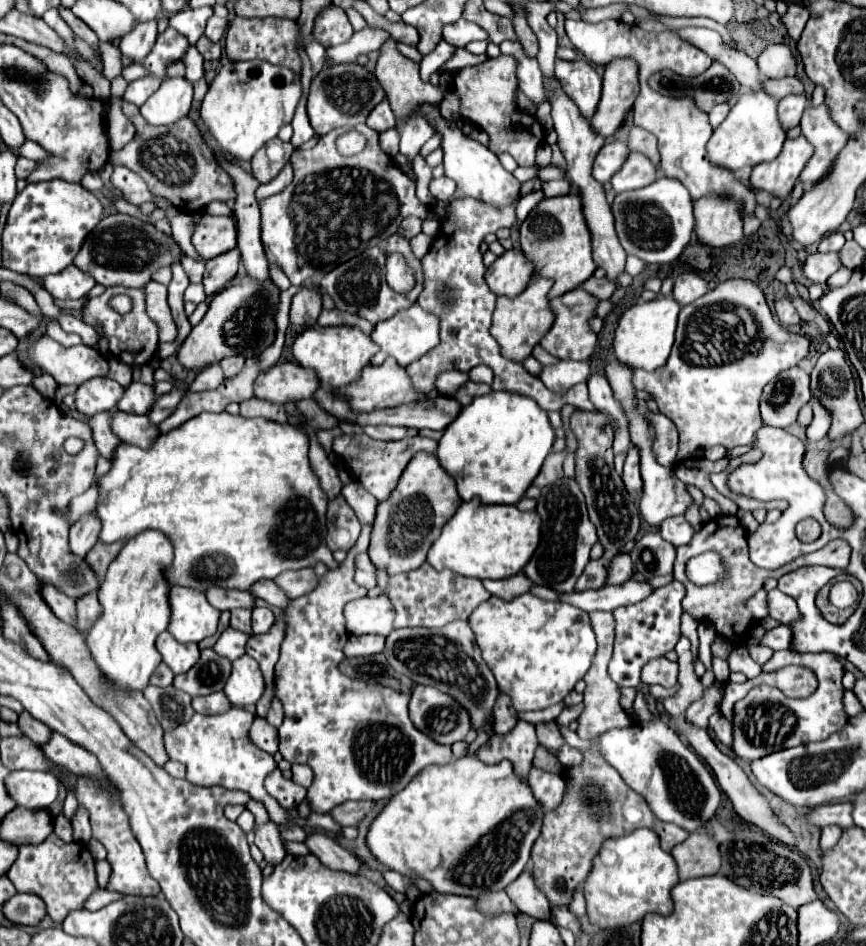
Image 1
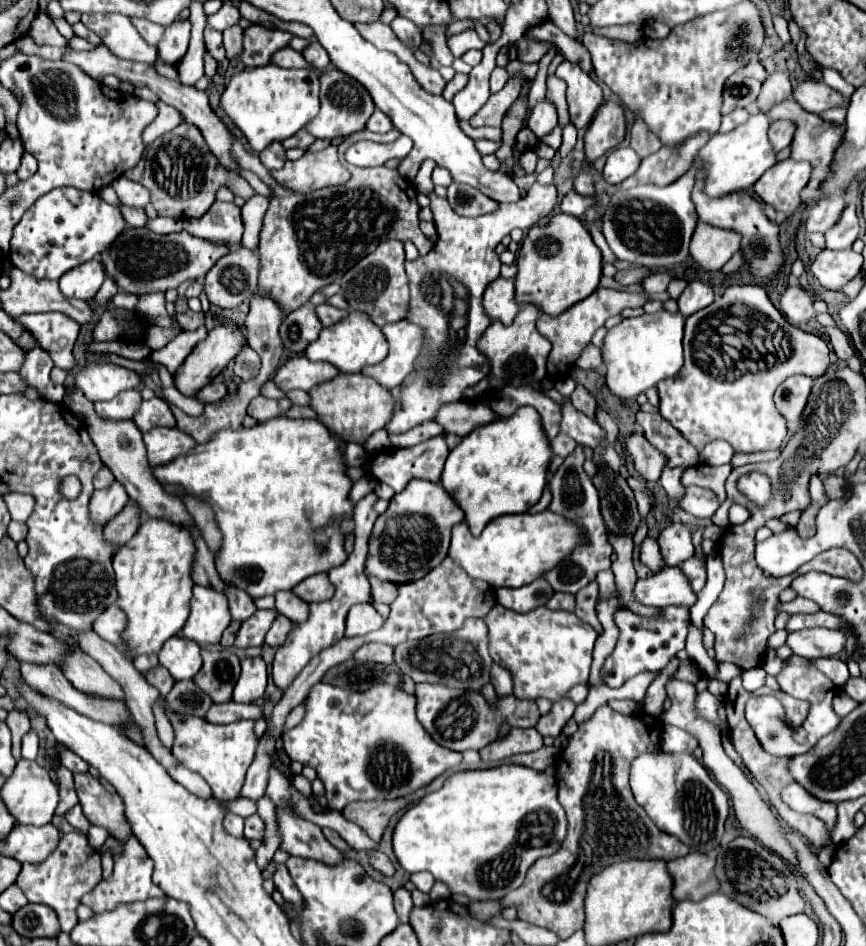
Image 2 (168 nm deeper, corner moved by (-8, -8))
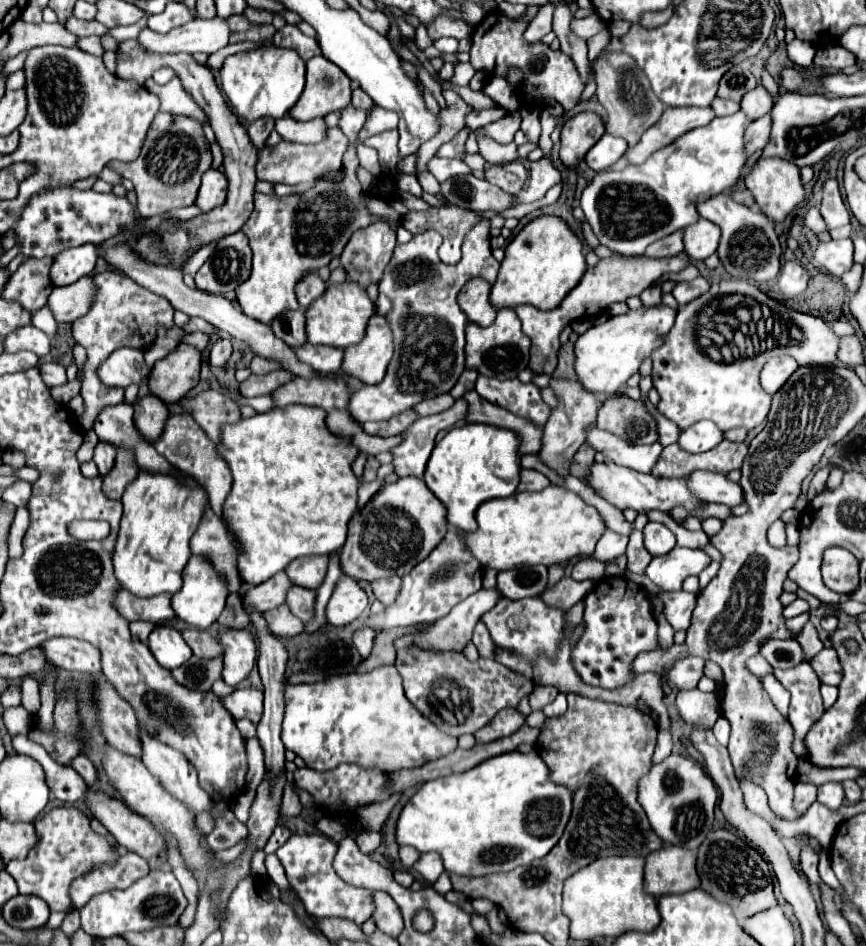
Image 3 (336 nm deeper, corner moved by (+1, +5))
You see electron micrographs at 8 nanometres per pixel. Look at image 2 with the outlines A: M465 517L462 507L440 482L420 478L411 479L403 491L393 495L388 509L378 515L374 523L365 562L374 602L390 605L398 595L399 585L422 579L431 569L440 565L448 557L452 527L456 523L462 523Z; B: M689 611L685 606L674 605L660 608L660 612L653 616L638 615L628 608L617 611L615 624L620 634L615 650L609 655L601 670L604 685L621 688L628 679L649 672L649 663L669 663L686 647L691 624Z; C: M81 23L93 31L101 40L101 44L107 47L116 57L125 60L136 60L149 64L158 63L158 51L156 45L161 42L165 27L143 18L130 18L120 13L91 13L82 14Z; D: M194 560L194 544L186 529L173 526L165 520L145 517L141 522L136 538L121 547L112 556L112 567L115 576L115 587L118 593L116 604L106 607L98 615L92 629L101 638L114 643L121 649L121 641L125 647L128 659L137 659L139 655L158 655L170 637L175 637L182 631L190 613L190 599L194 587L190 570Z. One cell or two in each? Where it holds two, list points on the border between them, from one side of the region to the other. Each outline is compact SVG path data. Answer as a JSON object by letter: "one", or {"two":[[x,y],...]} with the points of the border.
{"A":{"two":[[368,575],[377,576],[381,579],[395,582],[398,585]]},"B":"one","C":{"two":[[132,18],[132,24],[138,34],[155,47]]},"D":{"two":[[116,604],[125,615],[125,625],[120,633],[121,640]]}}

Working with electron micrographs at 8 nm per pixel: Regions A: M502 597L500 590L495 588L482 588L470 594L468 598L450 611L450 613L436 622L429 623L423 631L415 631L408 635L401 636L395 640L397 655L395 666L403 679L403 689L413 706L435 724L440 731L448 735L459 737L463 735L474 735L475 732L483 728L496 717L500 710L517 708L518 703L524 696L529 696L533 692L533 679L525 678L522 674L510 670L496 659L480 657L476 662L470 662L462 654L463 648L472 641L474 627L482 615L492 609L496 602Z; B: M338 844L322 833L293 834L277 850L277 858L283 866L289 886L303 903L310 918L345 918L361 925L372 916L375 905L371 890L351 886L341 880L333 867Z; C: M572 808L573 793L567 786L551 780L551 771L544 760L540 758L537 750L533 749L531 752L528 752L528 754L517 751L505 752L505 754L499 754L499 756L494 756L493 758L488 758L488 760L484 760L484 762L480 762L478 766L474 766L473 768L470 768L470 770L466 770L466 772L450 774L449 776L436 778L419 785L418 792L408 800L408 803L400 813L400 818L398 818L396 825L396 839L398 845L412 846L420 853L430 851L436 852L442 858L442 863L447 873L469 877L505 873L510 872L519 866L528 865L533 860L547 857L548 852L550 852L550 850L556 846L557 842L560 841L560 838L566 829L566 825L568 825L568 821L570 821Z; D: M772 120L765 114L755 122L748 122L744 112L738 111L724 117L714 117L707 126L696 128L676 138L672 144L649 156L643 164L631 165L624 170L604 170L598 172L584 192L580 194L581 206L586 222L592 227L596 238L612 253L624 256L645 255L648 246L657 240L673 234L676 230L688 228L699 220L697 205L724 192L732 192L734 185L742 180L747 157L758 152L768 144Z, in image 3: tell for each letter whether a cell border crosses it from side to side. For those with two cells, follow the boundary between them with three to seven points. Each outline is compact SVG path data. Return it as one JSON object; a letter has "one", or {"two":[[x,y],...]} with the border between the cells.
{"A":{"two":[[397,651],[416,643],[425,648],[435,650],[455,649],[461,652]]},"B":"one","C":"one","D":{"two":[[748,122],[743,134],[743,151],[747,156]]}}

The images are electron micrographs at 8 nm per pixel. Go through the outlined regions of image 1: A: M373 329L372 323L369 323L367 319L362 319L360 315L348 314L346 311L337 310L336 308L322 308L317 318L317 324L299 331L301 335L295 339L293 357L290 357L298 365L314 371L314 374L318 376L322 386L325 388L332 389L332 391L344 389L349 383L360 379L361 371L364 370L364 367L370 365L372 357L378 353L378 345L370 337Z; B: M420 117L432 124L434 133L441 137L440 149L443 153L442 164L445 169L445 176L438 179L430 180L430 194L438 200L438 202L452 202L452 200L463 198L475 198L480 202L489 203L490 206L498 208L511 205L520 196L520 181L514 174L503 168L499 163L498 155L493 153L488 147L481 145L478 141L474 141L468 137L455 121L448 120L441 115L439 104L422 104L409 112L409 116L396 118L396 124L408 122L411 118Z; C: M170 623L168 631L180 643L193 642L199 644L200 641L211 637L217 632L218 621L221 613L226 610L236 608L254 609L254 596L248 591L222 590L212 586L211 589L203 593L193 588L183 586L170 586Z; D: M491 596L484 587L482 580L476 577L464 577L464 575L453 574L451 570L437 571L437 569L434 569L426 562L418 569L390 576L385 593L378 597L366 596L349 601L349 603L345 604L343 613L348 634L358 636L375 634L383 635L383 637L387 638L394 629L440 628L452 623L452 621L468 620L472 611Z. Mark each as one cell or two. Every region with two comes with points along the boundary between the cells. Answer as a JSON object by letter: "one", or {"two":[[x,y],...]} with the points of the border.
{"A":{"two":[[317,324],[320,326],[356,325],[369,334]]},"B":{"two":[[445,176],[456,184],[455,198]]},"C":{"two":[[203,593],[206,599],[221,612]]},"D":{"two":[[385,592],[394,609],[394,618],[392,620],[394,628]]}}

